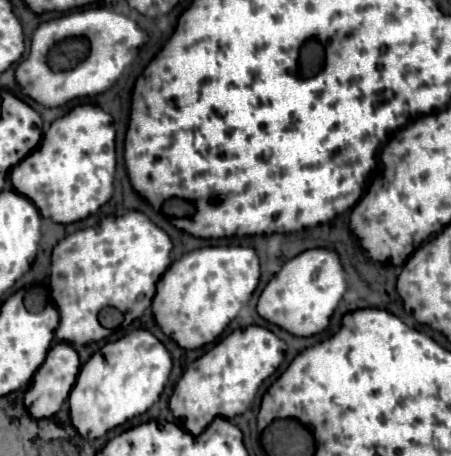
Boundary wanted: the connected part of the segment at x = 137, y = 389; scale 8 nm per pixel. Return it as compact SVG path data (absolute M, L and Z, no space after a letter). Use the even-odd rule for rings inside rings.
M134 330L116 342L108 342L80 368L68 396L72 426L82 438L100 438L114 426L144 414L160 398L170 370L170 352L146 330Z

